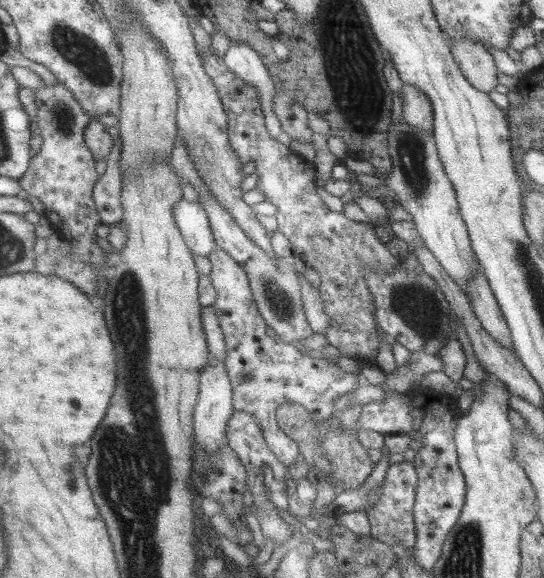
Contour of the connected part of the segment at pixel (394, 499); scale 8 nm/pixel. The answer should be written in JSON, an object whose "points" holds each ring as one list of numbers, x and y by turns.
{"points":[[402,461,390,465,386,478,381,484,381,498,367,508,371,520,371,534,375,539,389,544,396,551,403,548,413,549,417,543,417,526,415,521,415,504,419,485,418,471,415,463]]}

